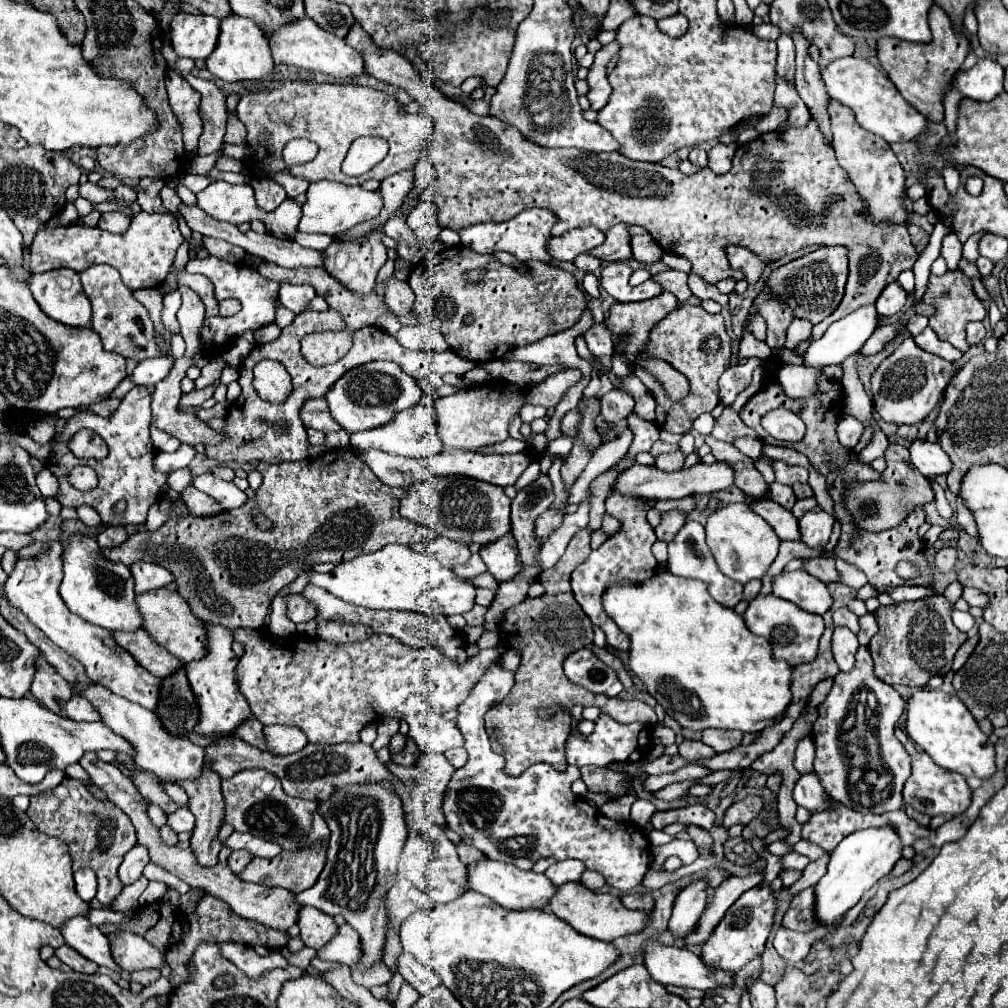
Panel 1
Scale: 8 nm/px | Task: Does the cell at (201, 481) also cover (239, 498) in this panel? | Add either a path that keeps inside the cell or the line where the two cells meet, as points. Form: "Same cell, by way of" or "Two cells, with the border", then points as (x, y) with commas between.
Same cell, by way of (220, 490)

